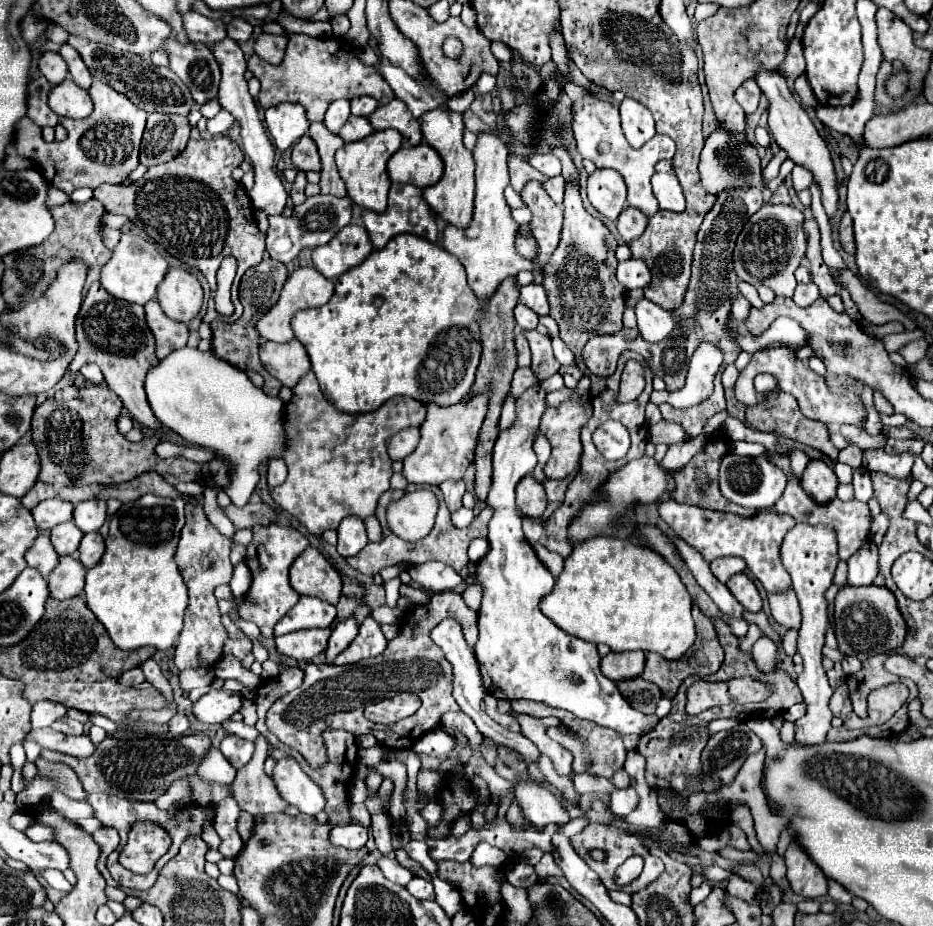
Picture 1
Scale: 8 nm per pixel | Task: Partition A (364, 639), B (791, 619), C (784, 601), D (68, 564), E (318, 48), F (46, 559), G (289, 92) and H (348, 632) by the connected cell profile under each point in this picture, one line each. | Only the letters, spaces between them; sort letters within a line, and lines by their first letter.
A
B C
D
E G
F
H

